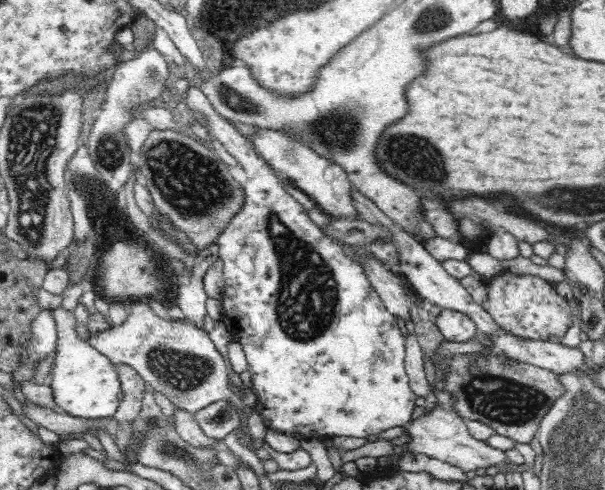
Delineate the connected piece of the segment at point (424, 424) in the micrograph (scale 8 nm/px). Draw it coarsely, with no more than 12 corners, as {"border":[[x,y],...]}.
{"border":[[440,405],[406,426],[411,452],[464,472],[506,462]]}

